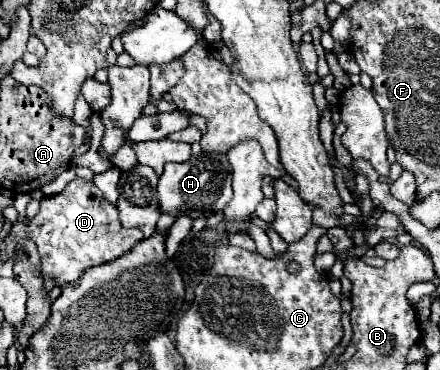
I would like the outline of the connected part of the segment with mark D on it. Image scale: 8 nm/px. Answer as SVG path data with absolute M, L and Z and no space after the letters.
M76 178L60 194L42 198L40 210L30 222L30 238L38 246L42 274L46 286L52 290L54 284L64 286L76 280L80 272L90 266L112 262L130 252L144 234L136 228L124 228L116 214L116 206L102 198L102 192L90 180Z

